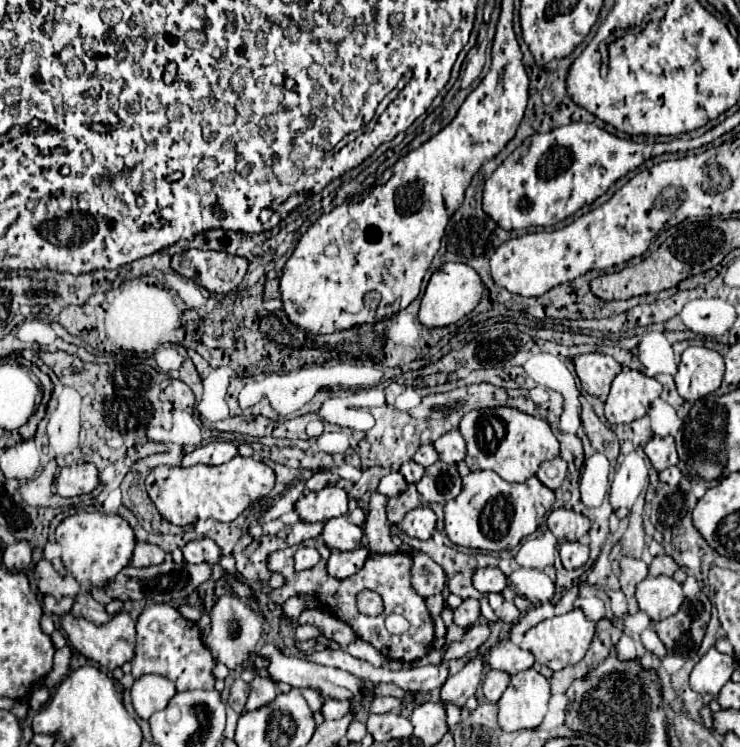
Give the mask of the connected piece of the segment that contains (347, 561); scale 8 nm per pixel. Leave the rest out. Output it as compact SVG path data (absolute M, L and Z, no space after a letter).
M358 548L358 550L352 550L352 552L340 552L340 550L334 550L330 560L328 560L328 572L332 576L352 576L356 574L366 558L368 558L368 548Z

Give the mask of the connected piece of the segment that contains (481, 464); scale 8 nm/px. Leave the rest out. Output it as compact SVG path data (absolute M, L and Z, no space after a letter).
M486 408L468 412L458 430L468 444L464 460L468 468L494 470L506 482L524 482L532 478L542 462L554 460L560 454L560 444L552 434L550 424L516 408Z

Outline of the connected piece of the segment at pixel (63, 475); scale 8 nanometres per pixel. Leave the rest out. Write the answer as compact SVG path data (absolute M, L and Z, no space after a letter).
M90 462L82 464L72 464L60 470L58 474L58 488L56 492L64 498L70 496L80 496L80 494L90 494L98 486L98 470Z

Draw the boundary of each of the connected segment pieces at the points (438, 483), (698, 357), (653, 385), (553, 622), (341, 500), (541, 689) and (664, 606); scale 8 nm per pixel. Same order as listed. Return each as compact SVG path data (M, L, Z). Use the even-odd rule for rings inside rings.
M438 460L426 468L426 474L416 484L416 488L424 502L446 504L448 500L452 500L460 494L462 478L458 474L456 464L444 464Z
M688 346L682 354L678 374L674 376L678 394L684 400L700 400L716 392L724 376L724 358L710 348Z
M624 368L612 382L606 398L606 420L610 424L628 424L642 418L652 400L662 394L662 384L638 370Z
M574 608L566 614L548 618L544 622L536 624L534 628L530 628L520 642L520 648L532 652L534 658L540 664L546 664L550 670L562 670L584 658L594 634L596 634L596 624L592 620L588 620L580 608Z
M326 486L320 492L306 492L296 502L296 512L304 522L326 522L348 512L348 494L338 486Z
M534 668L522 670L510 678L510 684L498 700L498 722L502 730L538 728L544 720L550 700L550 684Z
M646 576L638 588L636 588L636 598L640 604L640 610L646 612L654 622L664 620L668 616L674 616L678 612L684 594L682 586L674 582L668 576Z

